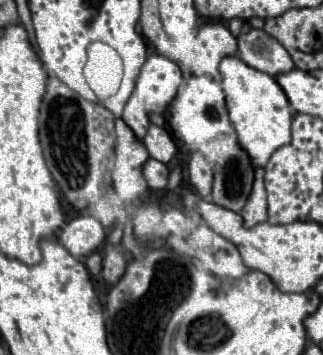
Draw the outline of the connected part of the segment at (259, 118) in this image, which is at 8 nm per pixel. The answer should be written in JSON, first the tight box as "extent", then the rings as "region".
{"extent":[220,57,292,227],"region":[[[226,57],[220,63],[220,73],[222,73],[222,87],[224,87],[224,95],[226,95],[228,113],[230,113],[230,123],[236,131],[240,147],[248,153],[252,167],[254,167],[252,193],[250,193],[244,209],[240,211],[246,227],[254,227],[268,219],[268,205],[266,205],[266,191],[264,191],[264,167],[266,167],[268,159],[272,157],[272,153],[278,147],[290,143],[290,139],[292,139],[290,137],[292,107],[274,77],[248,67],[238,57]]]}

